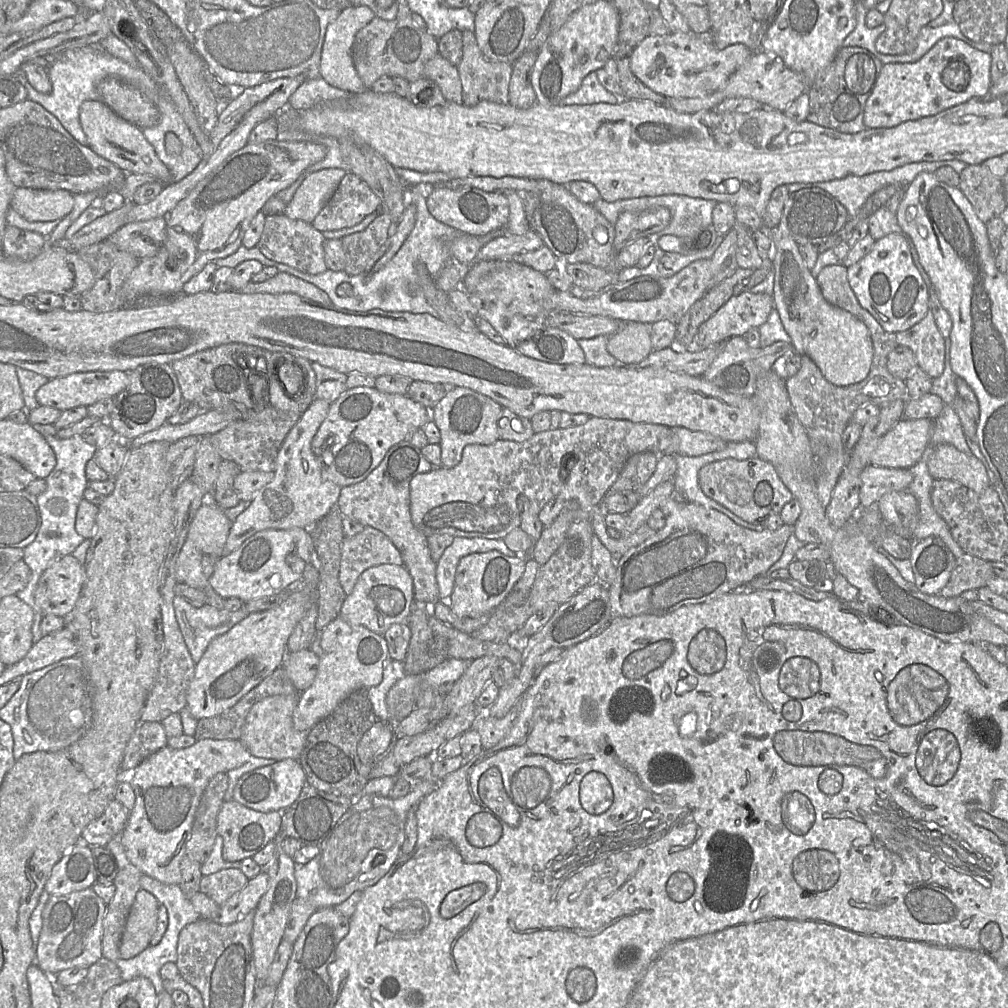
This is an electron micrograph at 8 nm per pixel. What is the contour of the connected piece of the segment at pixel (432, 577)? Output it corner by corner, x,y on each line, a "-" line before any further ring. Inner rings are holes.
408,440
393,445
380,464
362,481
341,487
337,506
343,517
354,519
387,535
402,555
404,566
414,583
416,601
435,605
441,601
436,580
437,564
430,555
428,537
412,522
410,513
410,481
416,475
432,470
434,466
421,449

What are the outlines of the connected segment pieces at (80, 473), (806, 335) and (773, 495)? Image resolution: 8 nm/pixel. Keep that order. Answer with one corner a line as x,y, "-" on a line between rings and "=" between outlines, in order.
46,435
44,437
56,455
56,466
45,478
46,490
37,496
41,513
41,526
34,541
23,549
23,559
31,571
30,579
25,588
16,594
20,600
28,604
34,611
32,624
32,641
34,644
44,636
40,629
40,623
44,615
35,603
34,591
41,574
48,565
60,556
71,555
85,540
76,532
75,520
79,502
84,498
85,489
89,487
85,466
94,457
98,449
94,445
85,442
81,435
74,435
67,439
59,439
55,435
=
777,228
768,232
773,240
774,309
780,314
794,352
809,356
823,376
836,386
861,382
870,371
874,353
867,326
850,312
826,301
793,239
782,235
=
757,456
745,460
726,458
708,463
698,472
698,484
707,497
724,506
744,521
753,524
764,525
769,516
780,514
783,506
794,498
791,491
780,479
774,466

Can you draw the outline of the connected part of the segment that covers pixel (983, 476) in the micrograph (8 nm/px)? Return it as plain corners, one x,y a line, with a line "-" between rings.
951,444
933,446
927,465
934,479
949,479
982,492
991,483
982,462
972,453
959,451

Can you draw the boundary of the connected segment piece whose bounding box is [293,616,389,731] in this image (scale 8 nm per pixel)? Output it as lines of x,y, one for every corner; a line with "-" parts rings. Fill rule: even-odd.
340,616
325,627
321,634
322,655
313,684
299,694
293,712
293,726
298,731
310,731
318,722
330,715
353,691
377,686
383,678
384,662
389,657
384,635
363,626
352,626

